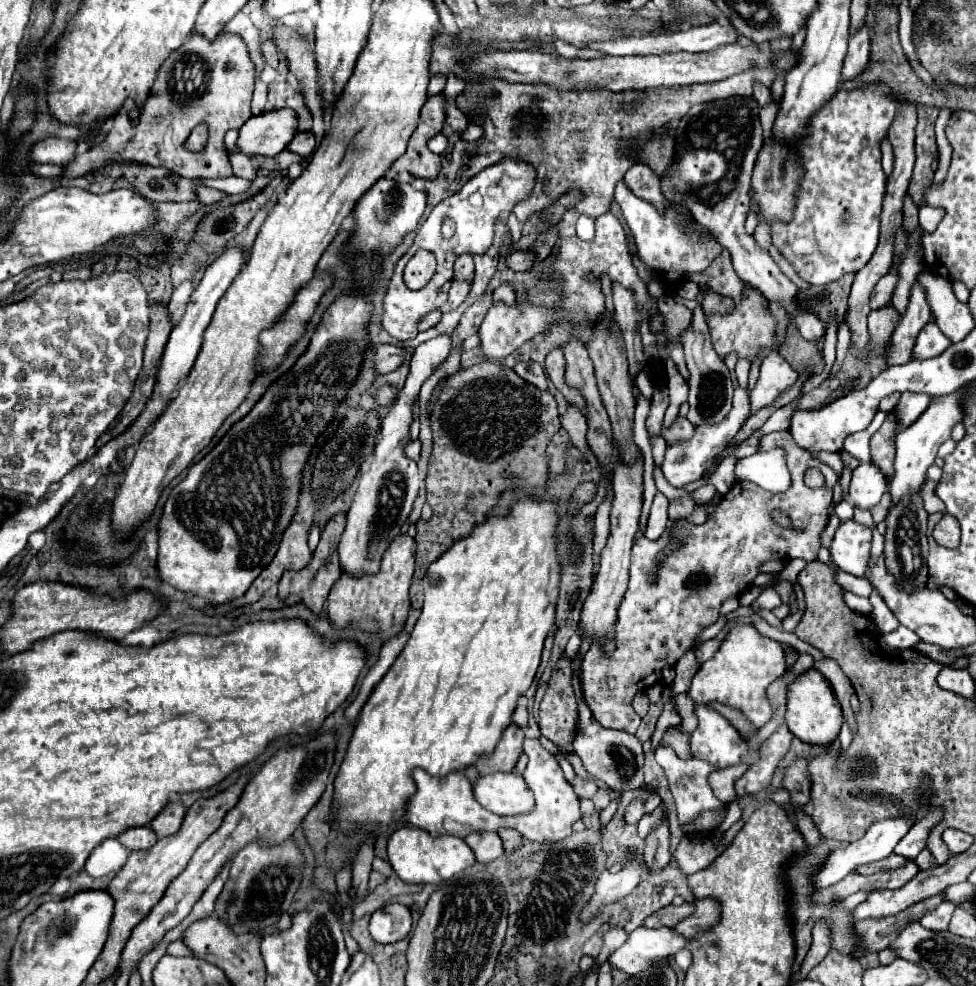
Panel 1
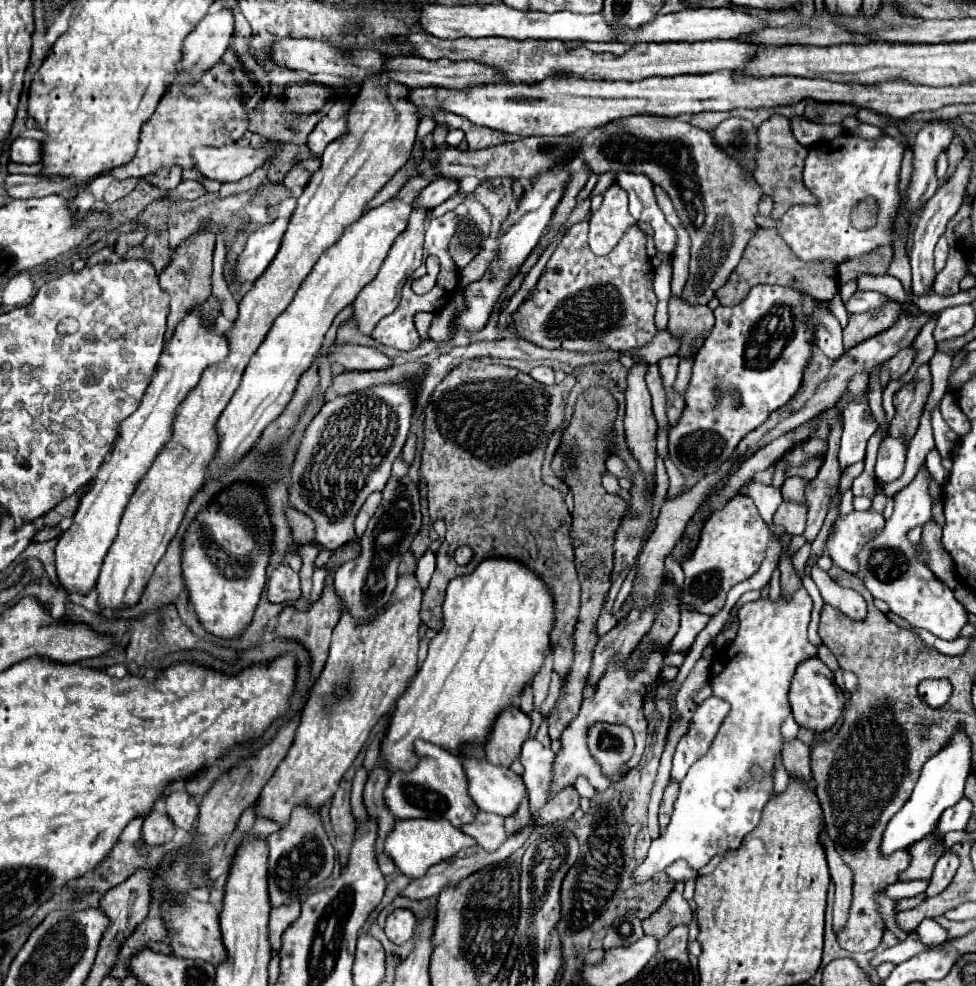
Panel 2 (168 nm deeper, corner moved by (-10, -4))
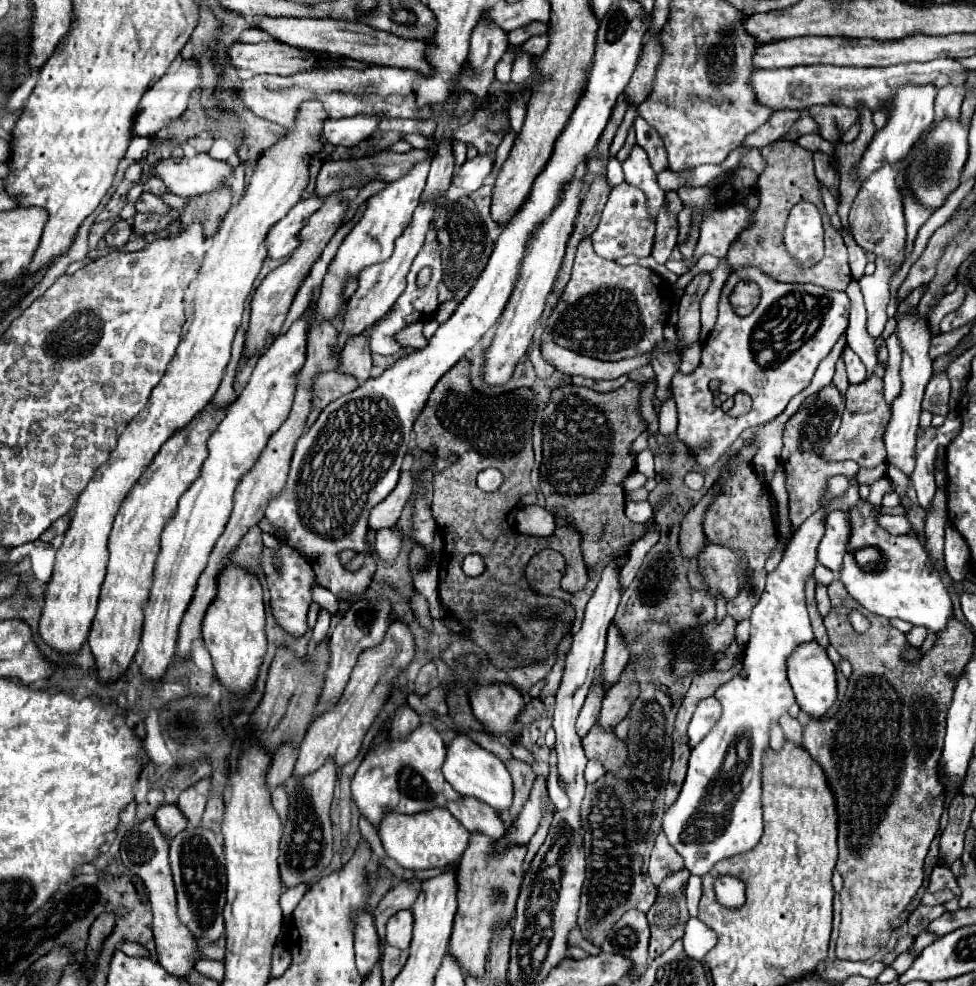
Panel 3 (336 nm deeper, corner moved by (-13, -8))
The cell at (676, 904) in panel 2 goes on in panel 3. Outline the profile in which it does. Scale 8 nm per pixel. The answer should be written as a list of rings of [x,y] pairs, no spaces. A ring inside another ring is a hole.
[[[683,868],[681,872],[677,870],[669,874],[657,886],[657,900],[647,912],[649,926],[651,926],[651,942],[649,942],[651,960],[663,954],[675,940],[683,938],[683,930],[689,920],[683,890],[689,876],[691,874]]]

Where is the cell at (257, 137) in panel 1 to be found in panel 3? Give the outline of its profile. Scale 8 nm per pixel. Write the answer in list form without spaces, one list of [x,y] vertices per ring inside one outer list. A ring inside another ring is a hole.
[[[195,154],[191,158],[169,158],[159,160],[153,170],[153,176],[165,182],[165,188],[177,196],[205,194],[227,182],[233,174],[233,168],[227,162],[213,160],[209,154]]]

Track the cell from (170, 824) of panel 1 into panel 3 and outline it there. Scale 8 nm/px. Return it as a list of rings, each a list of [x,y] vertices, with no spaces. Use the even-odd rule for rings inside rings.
[[[203,778],[197,784],[193,784],[193,786],[189,786],[187,790],[181,792],[181,796],[177,800],[177,806],[187,816],[191,826],[199,826],[203,810],[205,810],[205,804],[207,804],[209,790],[211,790],[211,780]]]

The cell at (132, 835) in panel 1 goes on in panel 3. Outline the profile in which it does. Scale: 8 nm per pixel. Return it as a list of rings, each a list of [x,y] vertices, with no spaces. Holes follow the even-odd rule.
[[[163,804],[157,812],[155,812],[155,820],[157,826],[161,828],[161,832],[169,838],[175,838],[179,832],[185,830],[187,826],[187,818],[183,816],[183,812],[177,808],[177,804]]]

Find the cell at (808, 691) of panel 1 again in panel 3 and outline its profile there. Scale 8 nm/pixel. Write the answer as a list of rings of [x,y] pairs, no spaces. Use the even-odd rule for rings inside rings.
[[[815,640],[805,642],[797,646],[797,650],[787,660],[787,678],[793,686],[797,704],[803,712],[807,712],[811,718],[823,718],[827,710],[837,700],[837,680],[835,680],[835,666],[829,660],[823,646],[819,646]]]

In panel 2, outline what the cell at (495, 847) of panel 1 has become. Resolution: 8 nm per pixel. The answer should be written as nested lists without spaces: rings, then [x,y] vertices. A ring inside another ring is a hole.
[[[478,812],[478,818],[474,820],[472,826],[462,826],[462,830],[476,840],[480,848],[486,852],[498,850],[506,840],[504,832],[504,818],[498,814],[488,814],[488,812]]]

